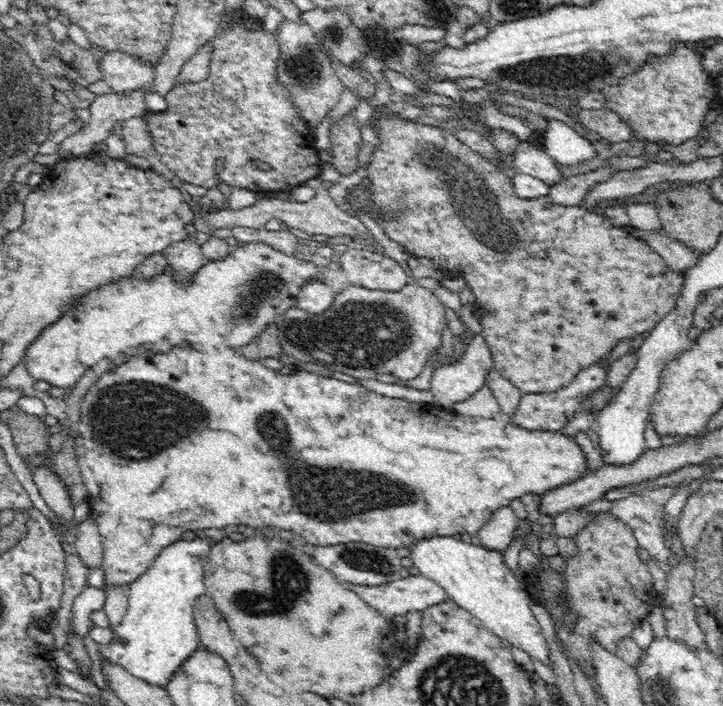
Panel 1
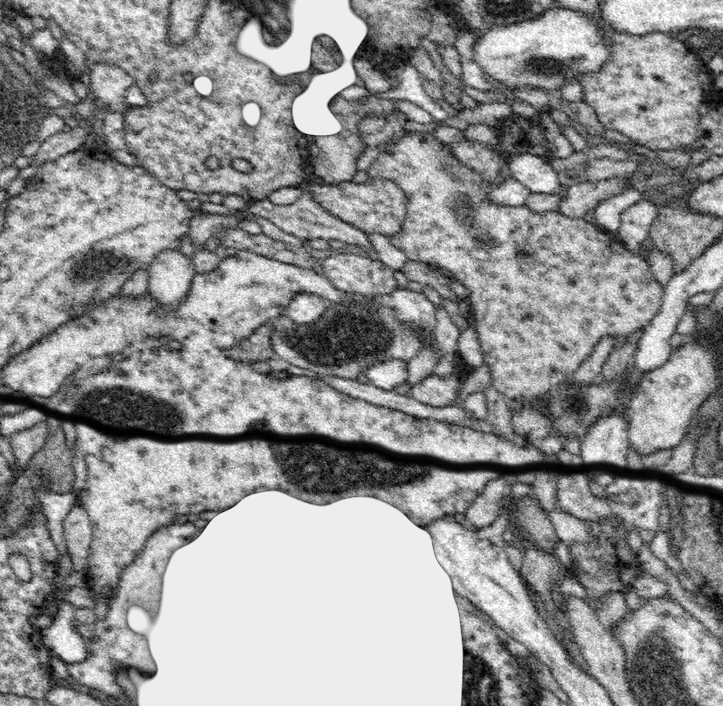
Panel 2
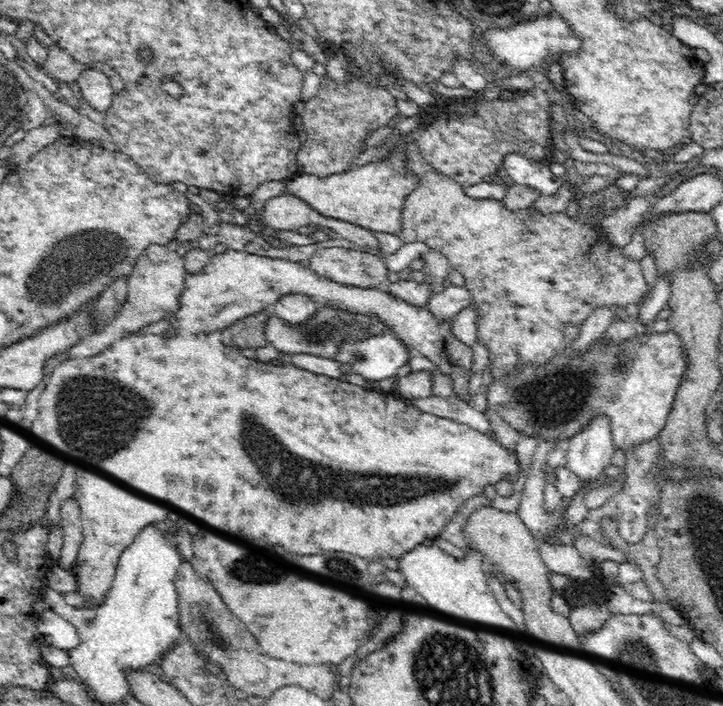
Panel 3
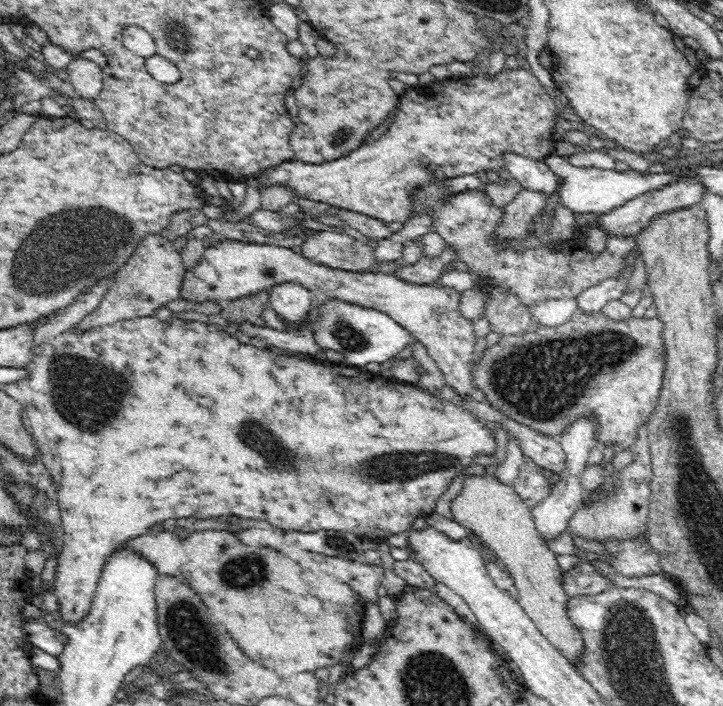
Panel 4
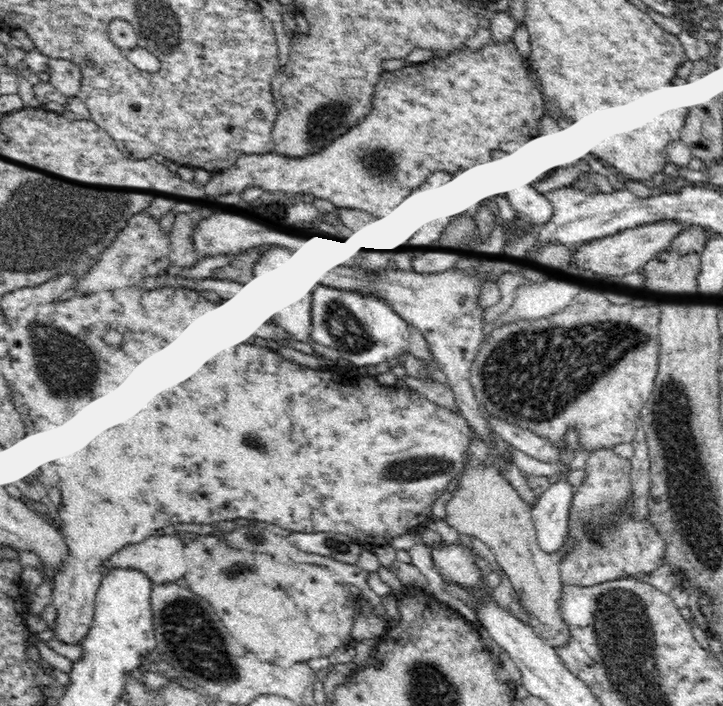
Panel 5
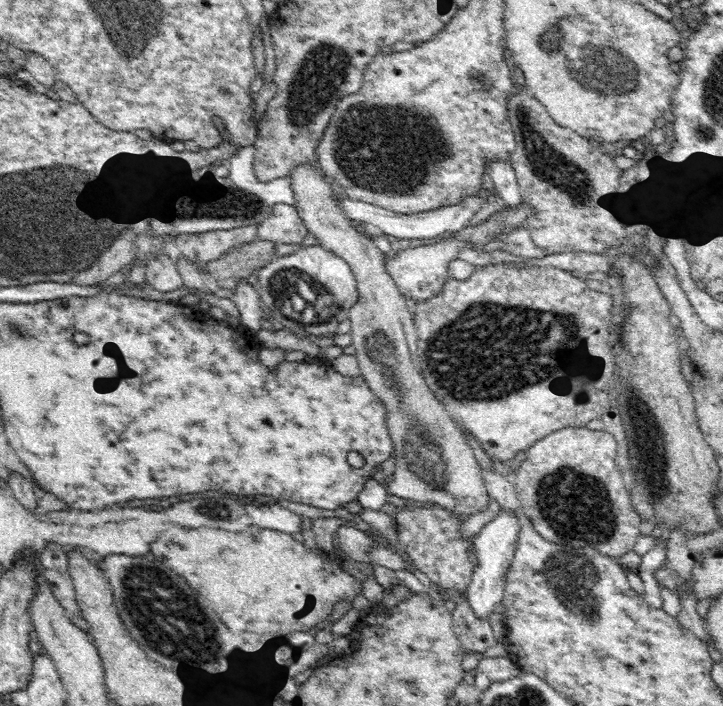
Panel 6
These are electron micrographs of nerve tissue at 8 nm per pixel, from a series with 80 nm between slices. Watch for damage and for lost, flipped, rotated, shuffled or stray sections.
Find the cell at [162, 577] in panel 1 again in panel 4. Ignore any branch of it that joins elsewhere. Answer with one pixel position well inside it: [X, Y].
[122, 633]

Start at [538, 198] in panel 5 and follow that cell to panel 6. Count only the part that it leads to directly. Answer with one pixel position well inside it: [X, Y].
[507, 184]

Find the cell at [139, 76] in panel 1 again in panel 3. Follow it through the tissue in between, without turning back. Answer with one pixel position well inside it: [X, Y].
[95, 85]

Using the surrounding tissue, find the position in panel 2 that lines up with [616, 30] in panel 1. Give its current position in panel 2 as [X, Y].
[615, 33]

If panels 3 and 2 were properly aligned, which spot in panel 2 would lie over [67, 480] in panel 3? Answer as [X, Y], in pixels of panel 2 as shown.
[62, 487]

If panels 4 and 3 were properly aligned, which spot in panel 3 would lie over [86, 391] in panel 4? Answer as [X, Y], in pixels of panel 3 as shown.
[80, 405]

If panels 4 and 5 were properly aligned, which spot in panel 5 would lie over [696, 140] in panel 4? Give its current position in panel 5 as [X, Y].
[701, 166]

